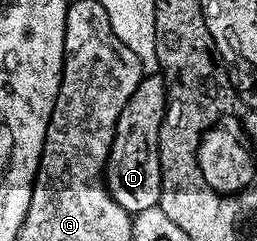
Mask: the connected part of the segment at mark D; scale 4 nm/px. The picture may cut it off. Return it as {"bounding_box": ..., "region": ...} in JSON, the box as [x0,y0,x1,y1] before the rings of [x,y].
{"bounding_box":[104,73,165,213],"region":[[[156,73],[145,74],[138,89],[134,89],[130,101],[126,101],[116,122],[112,143],[108,146],[104,182],[112,200],[130,213],[150,209],[160,201],[160,162],[156,146],[164,116],[165,98],[163,78]]]}

